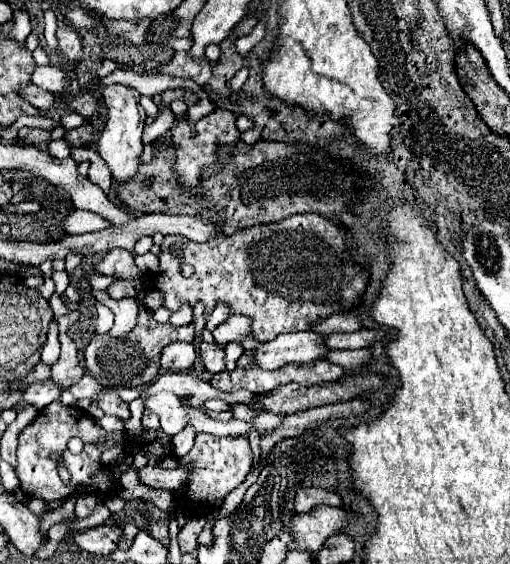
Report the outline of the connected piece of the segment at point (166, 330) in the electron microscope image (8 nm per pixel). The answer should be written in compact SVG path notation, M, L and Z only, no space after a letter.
M139 302L139 318L135 328L121 338L113 338L109 334L95 334L85 348L85 366L103 386L141 390L159 376L161 350L175 340L193 342L195 340L193 324L187 326L159 324L153 320L153 310L147 308L143 302Z

